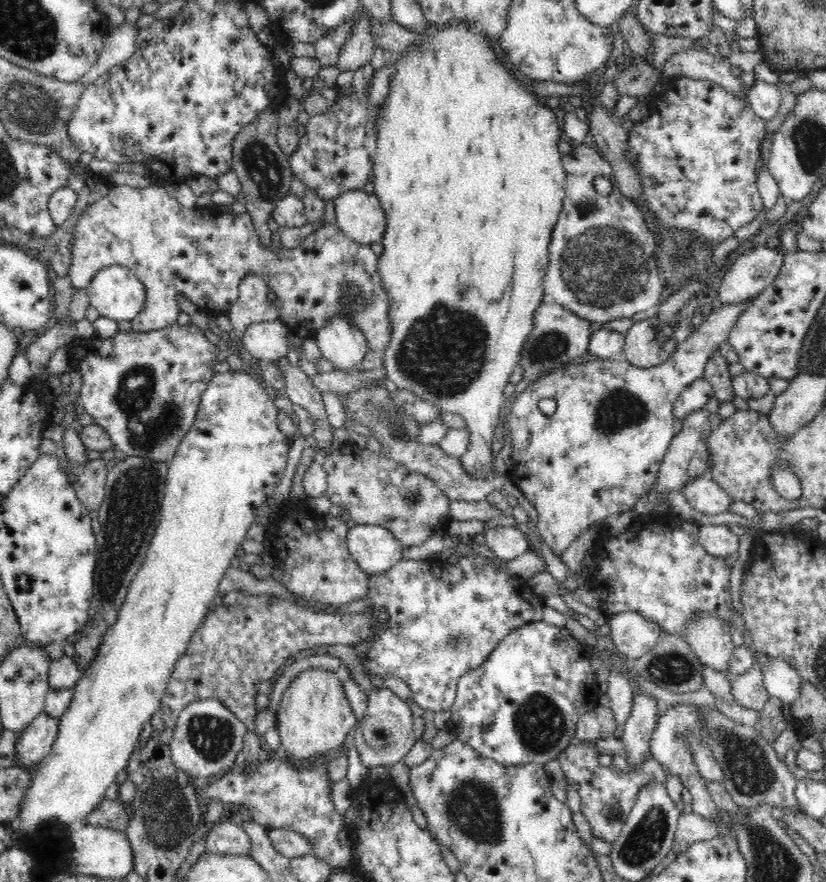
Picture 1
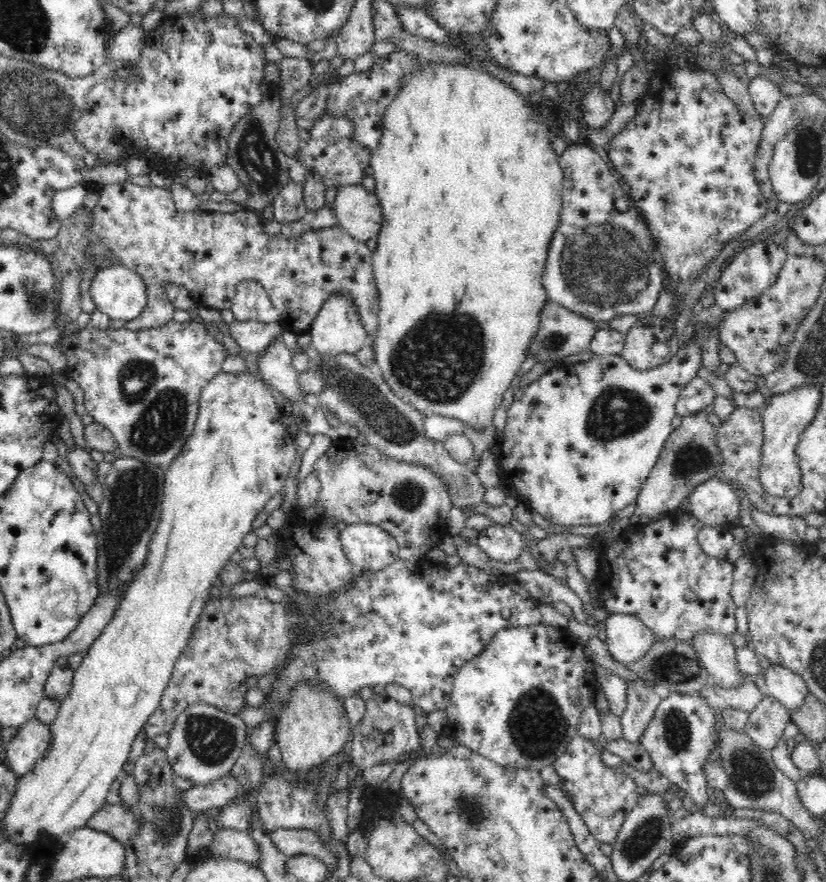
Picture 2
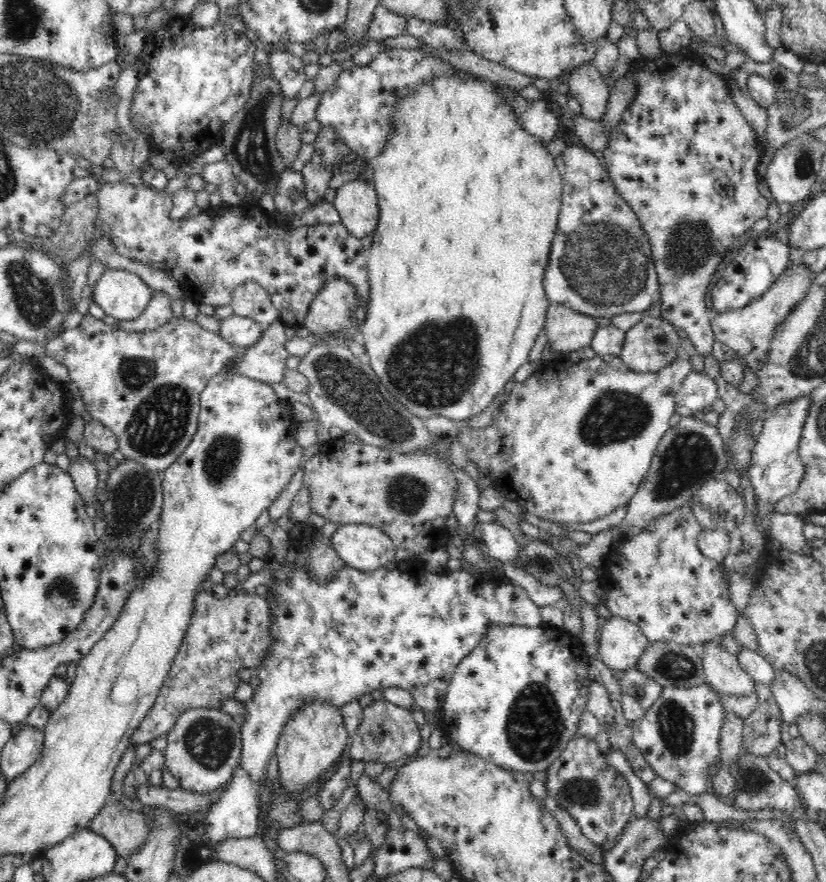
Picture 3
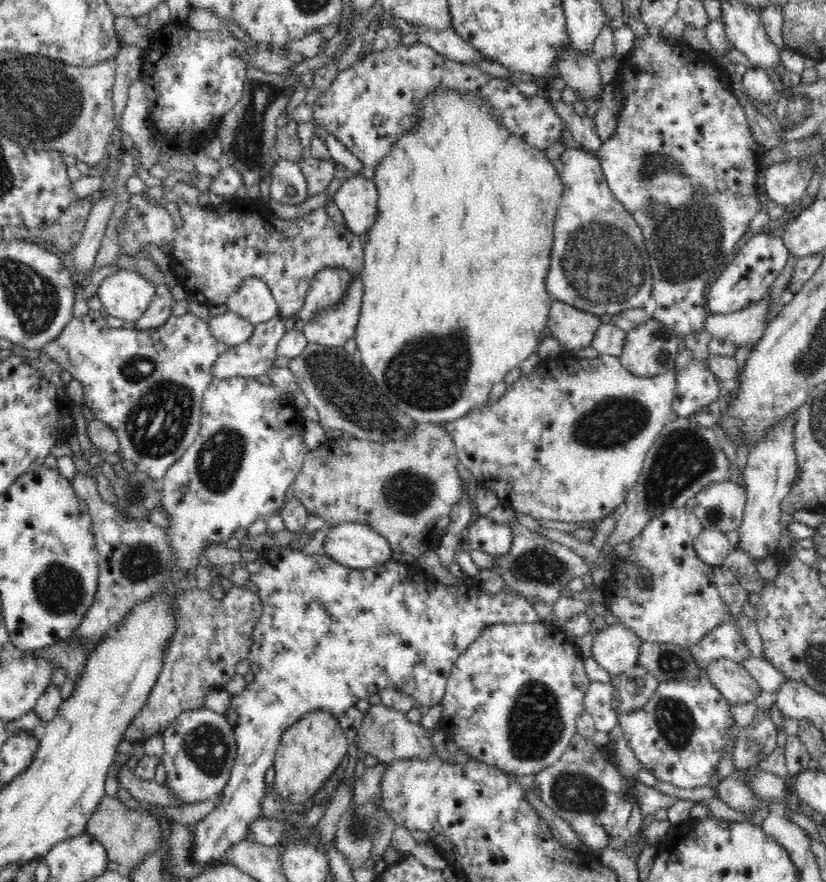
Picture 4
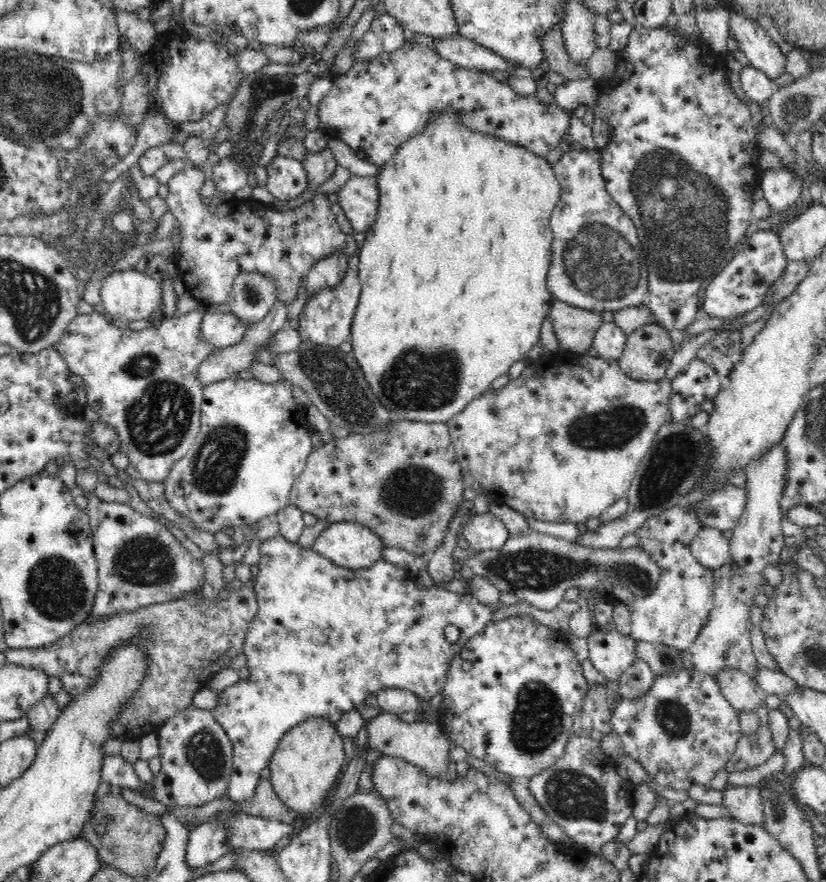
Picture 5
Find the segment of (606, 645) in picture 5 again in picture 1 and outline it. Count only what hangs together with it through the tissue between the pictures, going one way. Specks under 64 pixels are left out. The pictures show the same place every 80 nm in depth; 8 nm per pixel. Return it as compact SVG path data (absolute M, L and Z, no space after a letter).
M632 611L613 615L608 622L614 650L623 654L629 663L652 650L664 633L658 623Z

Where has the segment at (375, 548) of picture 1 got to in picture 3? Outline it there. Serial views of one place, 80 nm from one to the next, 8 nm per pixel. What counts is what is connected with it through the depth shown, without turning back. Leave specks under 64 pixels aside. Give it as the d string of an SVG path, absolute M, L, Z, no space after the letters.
M343 524L331 536L332 548L344 564L361 571L373 571L394 561L394 541L369 524Z

